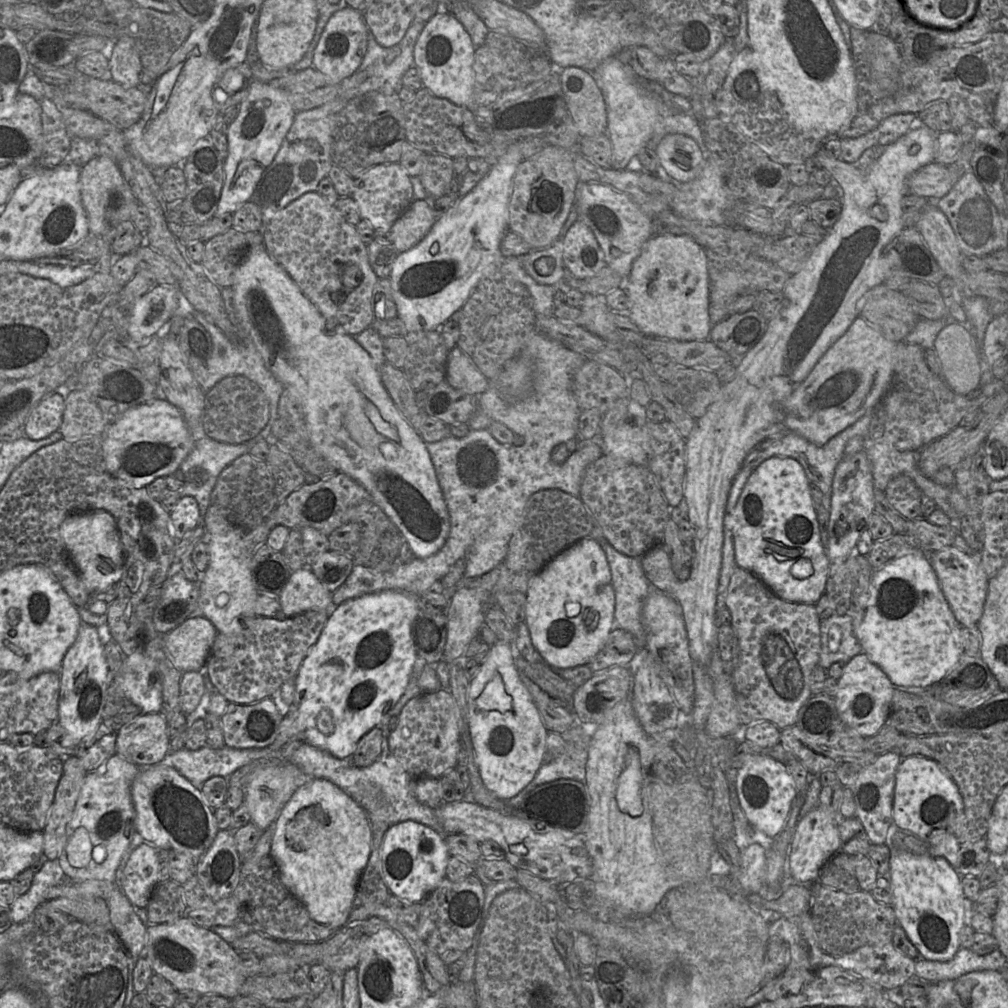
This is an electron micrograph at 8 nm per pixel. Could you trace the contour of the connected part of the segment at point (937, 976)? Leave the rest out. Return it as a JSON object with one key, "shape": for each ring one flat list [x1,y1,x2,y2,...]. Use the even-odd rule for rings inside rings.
{"shape":[[960,948,954,957,947,961,915,961,915,977,926,983,954,980,975,971,1001,971,1007,964,998,948,986,955,978,955,968,948]]}

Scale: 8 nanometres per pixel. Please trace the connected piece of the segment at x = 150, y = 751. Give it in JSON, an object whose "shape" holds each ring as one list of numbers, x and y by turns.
{"shape":[[145,713,118,731,116,754,140,767,148,767,165,759,169,741,164,717,160,713]]}

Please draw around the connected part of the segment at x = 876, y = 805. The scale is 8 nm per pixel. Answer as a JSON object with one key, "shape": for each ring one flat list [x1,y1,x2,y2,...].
{"shape":[[897,751,885,752,878,755,873,763,866,767,851,786,854,802,855,817,863,825,871,844,885,844,890,826,893,823,893,797,895,775,902,757]]}

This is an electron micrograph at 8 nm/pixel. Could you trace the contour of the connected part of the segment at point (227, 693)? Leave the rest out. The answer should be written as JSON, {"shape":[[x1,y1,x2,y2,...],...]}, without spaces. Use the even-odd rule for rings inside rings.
{"shape":[[319,610,306,611,285,620,255,616,245,621,245,627,239,634,218,633,205,665,205,675,208,675,216,691,229,702,248,705,271,698,286,680,296,677,303,659,317,641,327,617,327,612]]}

